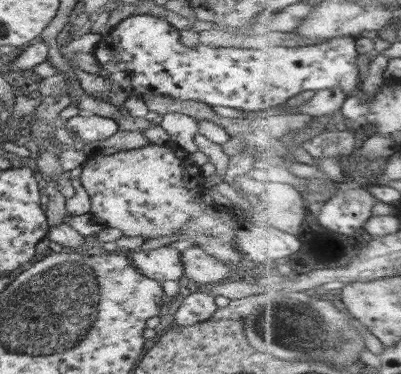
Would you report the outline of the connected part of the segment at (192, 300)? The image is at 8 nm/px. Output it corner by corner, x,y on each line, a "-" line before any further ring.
198,290
196,293
183,292
182,302
174,314
174,324
184,327
196,325
211,318
218,308
215,298

